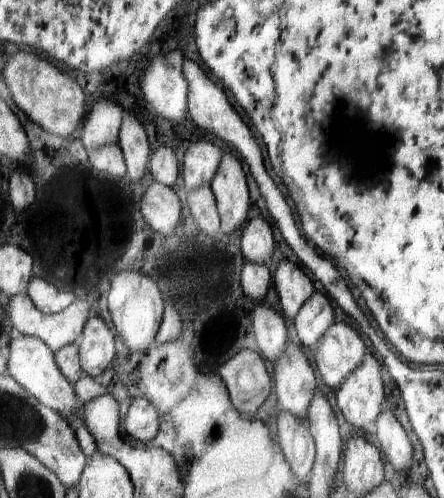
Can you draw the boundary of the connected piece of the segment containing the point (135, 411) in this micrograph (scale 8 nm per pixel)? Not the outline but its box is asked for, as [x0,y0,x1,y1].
[124,397,158,443]

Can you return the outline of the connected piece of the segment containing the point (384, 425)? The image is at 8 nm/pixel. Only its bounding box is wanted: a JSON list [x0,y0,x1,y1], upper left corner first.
[373,407,412,470]

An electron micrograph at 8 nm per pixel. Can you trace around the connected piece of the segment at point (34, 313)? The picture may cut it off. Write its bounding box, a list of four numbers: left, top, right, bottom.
[8,294,92,353]

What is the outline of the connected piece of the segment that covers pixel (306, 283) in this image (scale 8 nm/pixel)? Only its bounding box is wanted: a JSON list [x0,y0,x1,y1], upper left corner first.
[272,258,314,321]

